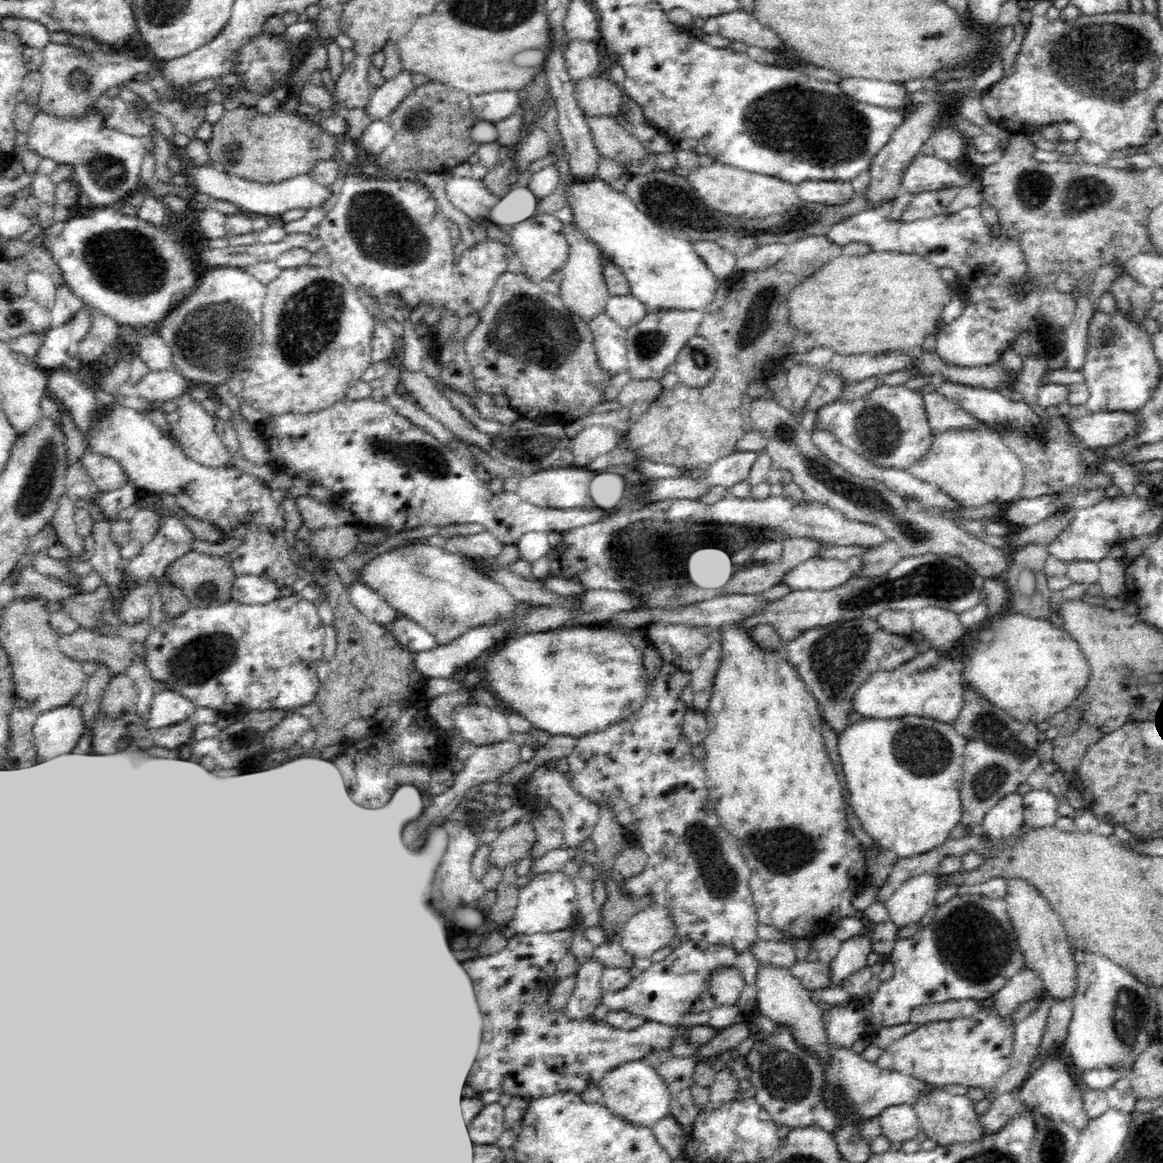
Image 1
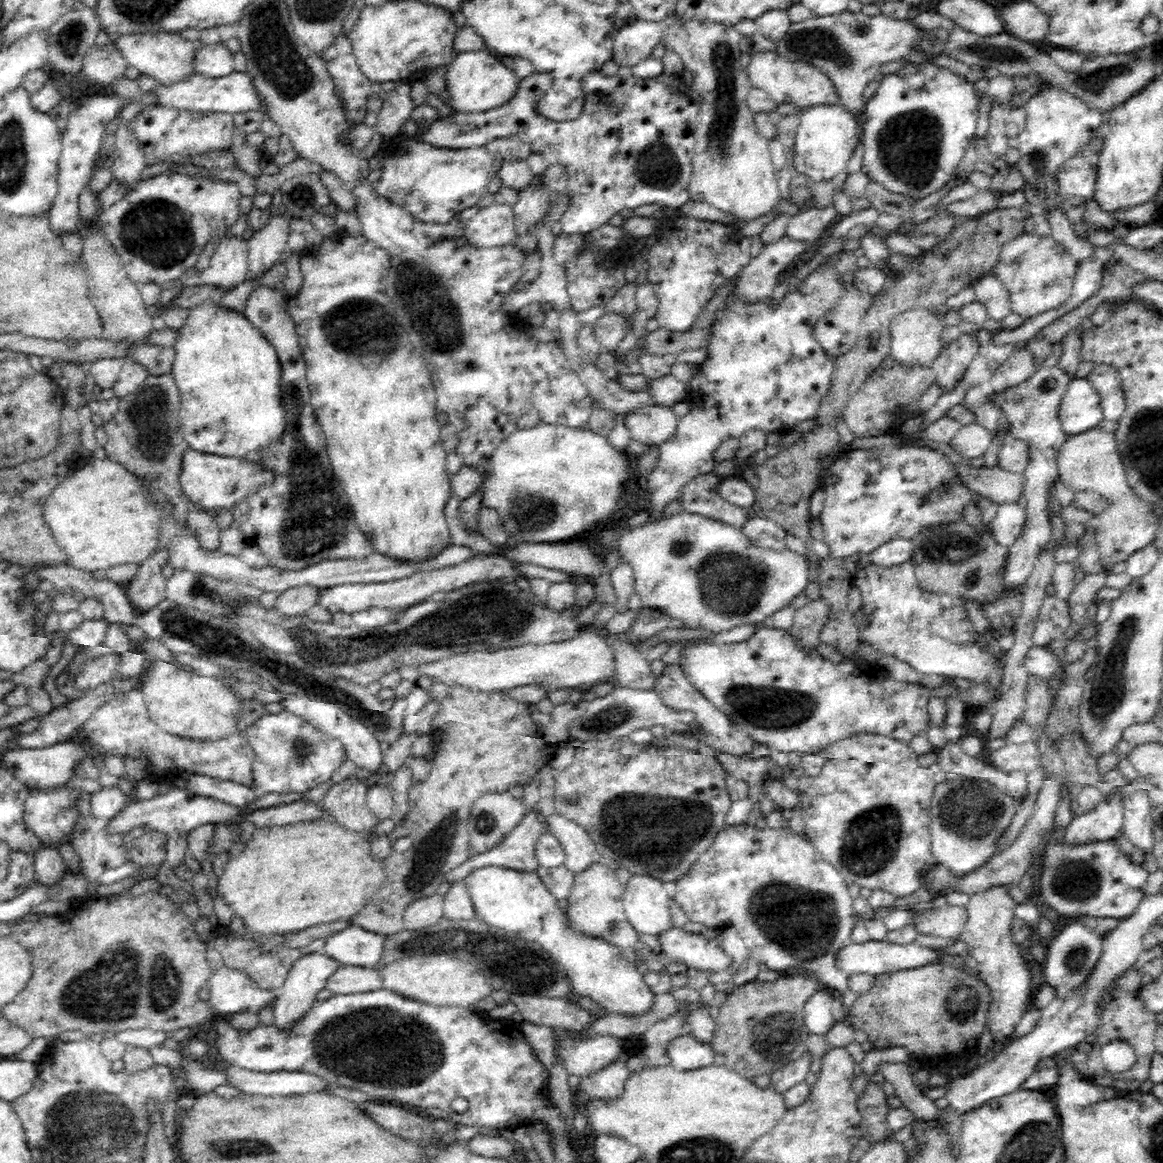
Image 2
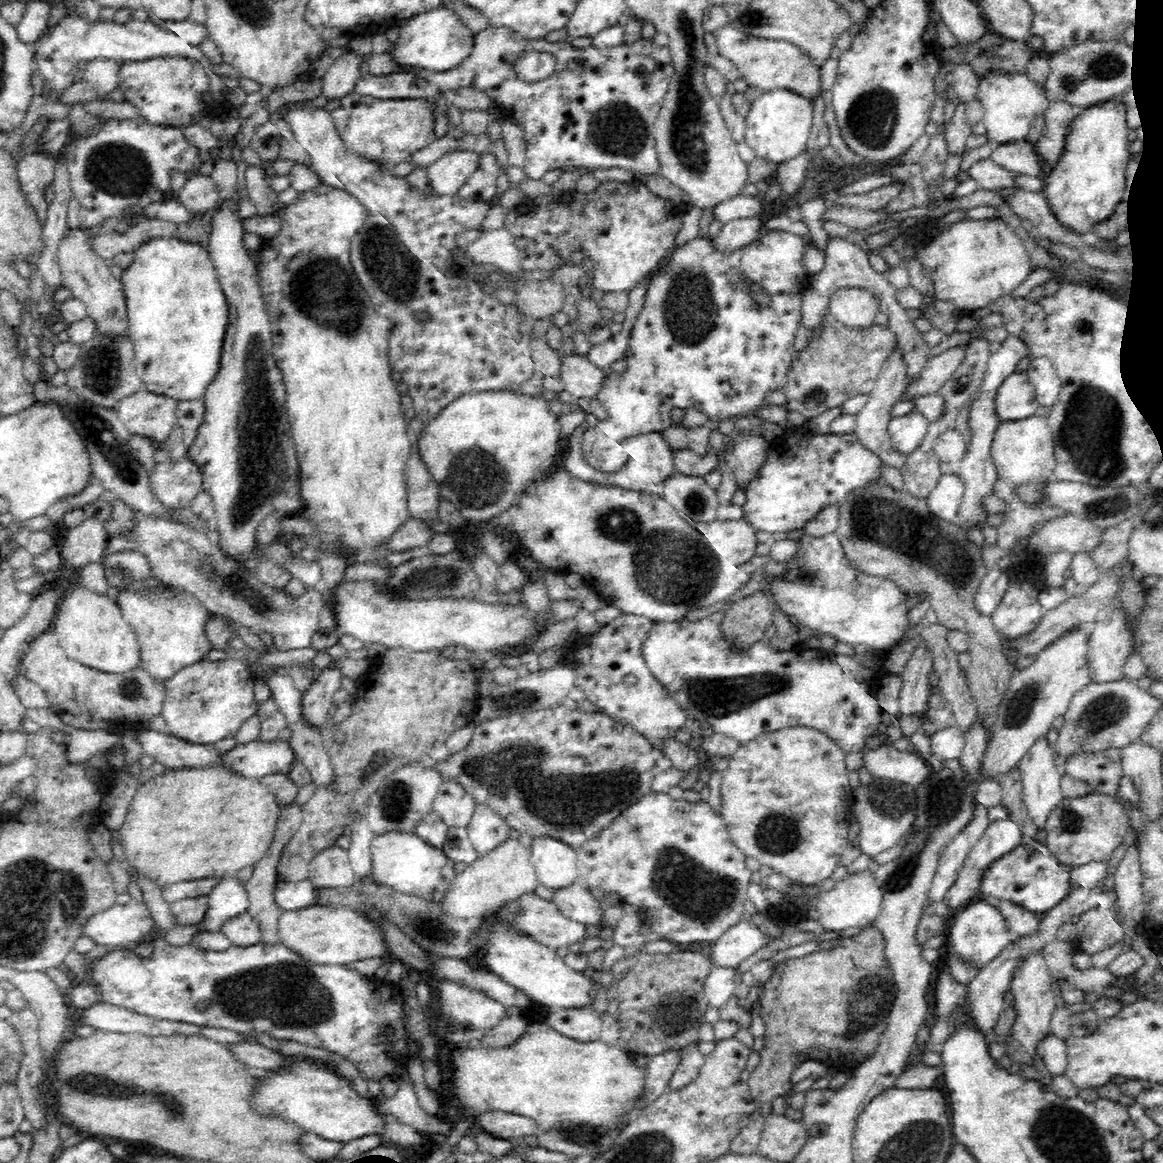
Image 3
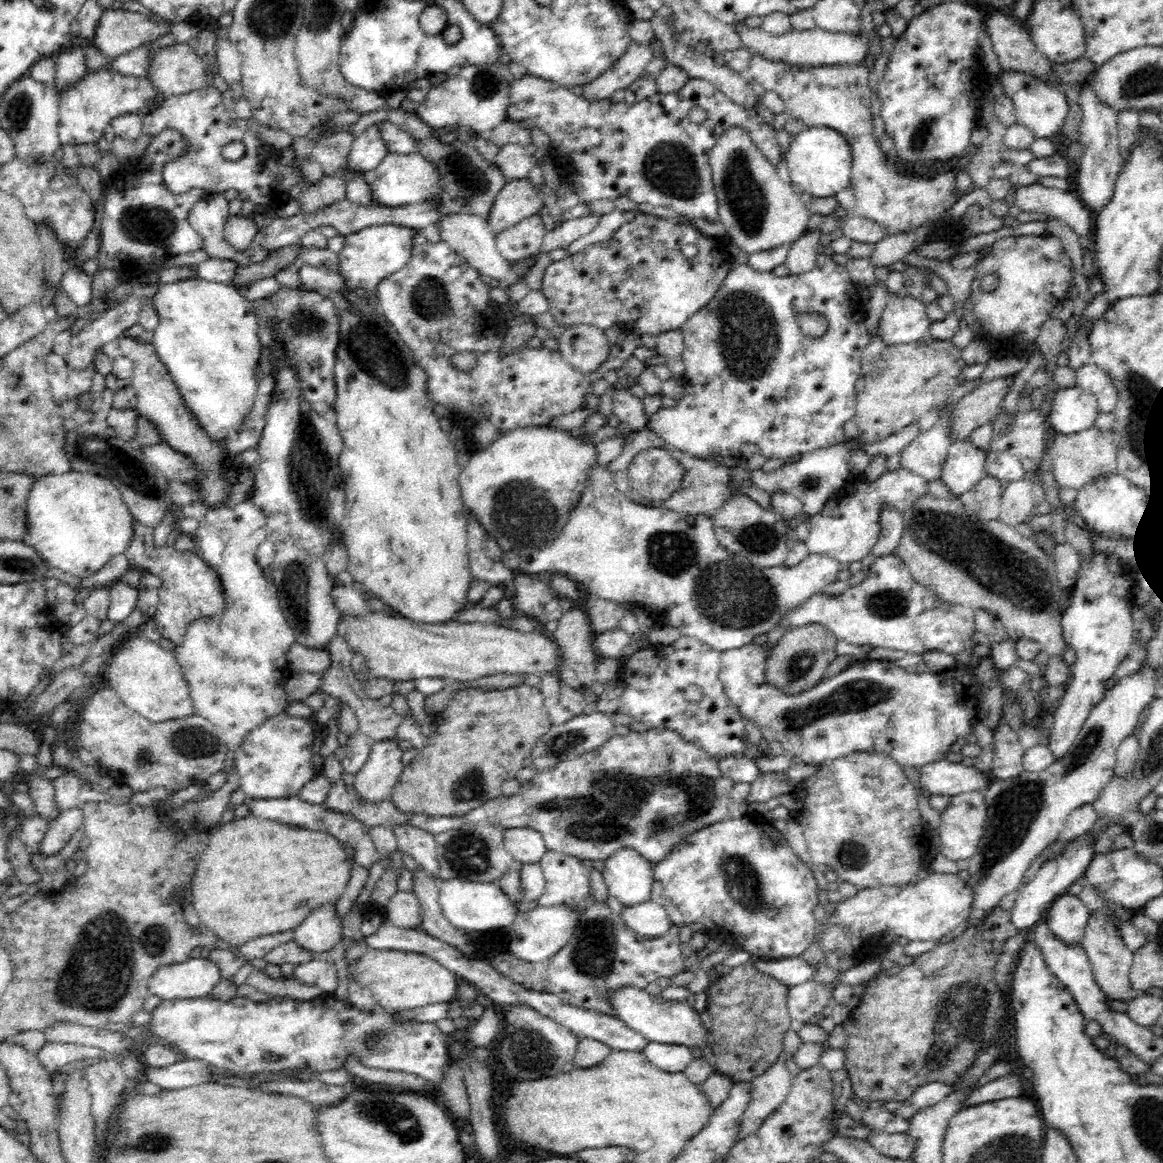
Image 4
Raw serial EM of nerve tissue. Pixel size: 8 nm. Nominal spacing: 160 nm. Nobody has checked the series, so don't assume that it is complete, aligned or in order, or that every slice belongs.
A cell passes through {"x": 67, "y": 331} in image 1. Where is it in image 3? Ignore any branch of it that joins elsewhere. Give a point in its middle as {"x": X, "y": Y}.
{"x": 999, "y": 838}

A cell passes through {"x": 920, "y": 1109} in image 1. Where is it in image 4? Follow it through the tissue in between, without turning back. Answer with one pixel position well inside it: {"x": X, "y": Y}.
{"x": 120, "y": 31}

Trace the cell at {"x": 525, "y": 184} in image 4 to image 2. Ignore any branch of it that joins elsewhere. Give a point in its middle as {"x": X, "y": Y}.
{"x": 493, "y": 227}

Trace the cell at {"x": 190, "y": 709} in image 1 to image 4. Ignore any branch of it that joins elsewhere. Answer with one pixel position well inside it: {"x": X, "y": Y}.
{"x": 965, "y": 464}

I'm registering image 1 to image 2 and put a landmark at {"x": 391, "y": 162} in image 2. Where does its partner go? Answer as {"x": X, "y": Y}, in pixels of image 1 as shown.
{"x": 742, "y": 1008}

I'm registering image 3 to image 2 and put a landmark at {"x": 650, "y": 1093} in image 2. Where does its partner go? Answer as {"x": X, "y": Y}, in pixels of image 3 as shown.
{"x": 548, "y": 1063}

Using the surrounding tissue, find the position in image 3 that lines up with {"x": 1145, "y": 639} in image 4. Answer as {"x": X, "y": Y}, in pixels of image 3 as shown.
{"x": 1066, "y": 629}

